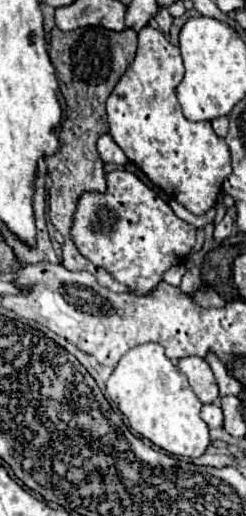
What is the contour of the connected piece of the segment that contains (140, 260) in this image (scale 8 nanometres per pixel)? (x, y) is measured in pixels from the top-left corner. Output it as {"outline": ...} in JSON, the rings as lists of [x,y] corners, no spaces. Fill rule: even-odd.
{"outline":[[[113,170],[113,172],[107,174],[105,194],[87,192],[79,198],[71,238],[77,246],[77,250],[85,258],[89,258],[93,264],[103,266],[105,270],[109,270],[115,280],[127,284],[129,288],[137,290],[139,294],[145,294],[163,280],[163,274],[171,266],[185,262],[187,254],[195,246],[195,230],[197,230],[195,226],[177,218],[173,214],[171,206],[163,198],[159,198],[159,194],[153,192],[147,184],[143,184],[133,172]]]}

